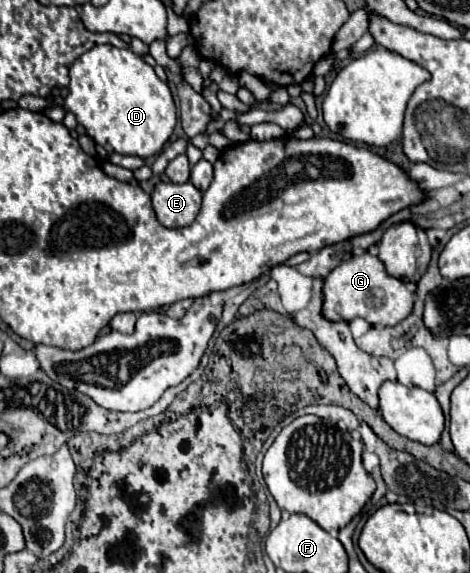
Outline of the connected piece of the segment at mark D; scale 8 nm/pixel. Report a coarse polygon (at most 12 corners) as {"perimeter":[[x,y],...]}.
{"perimeter":[[96,45],[64,103],[108,153],[152,157],[176,125],[140,55]]}

